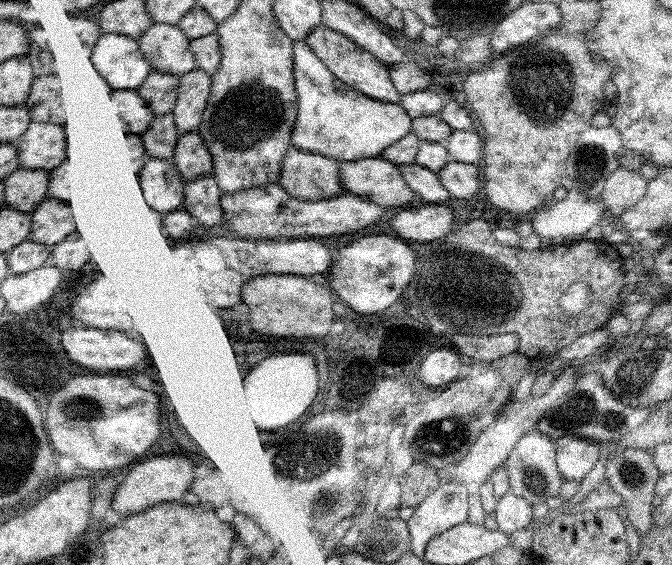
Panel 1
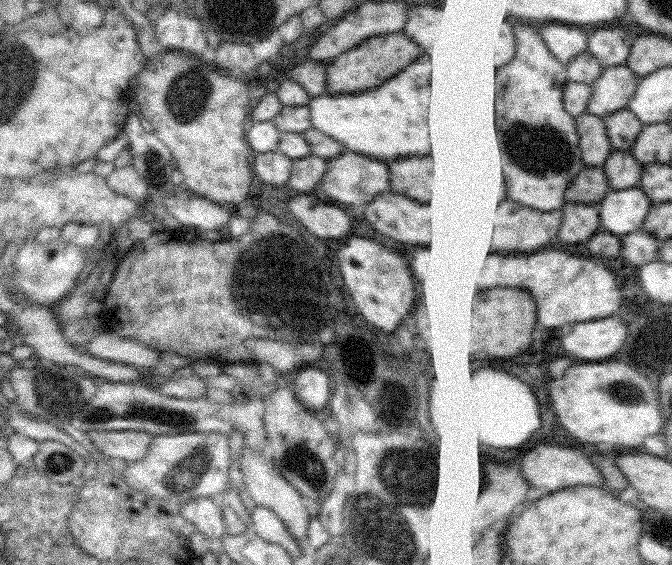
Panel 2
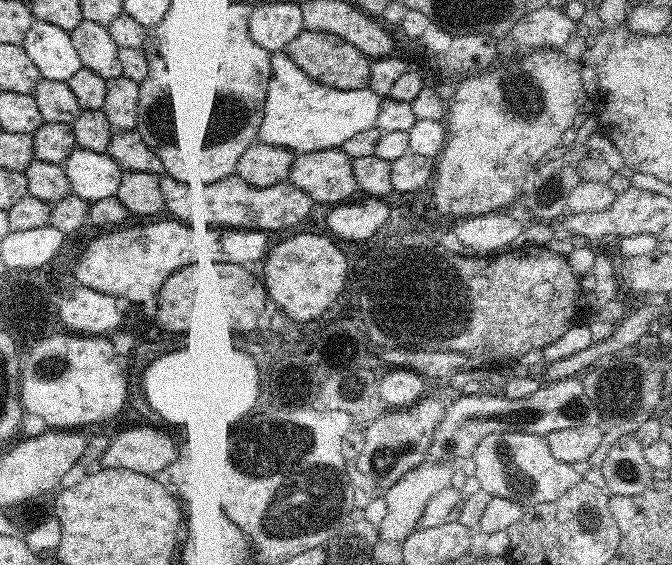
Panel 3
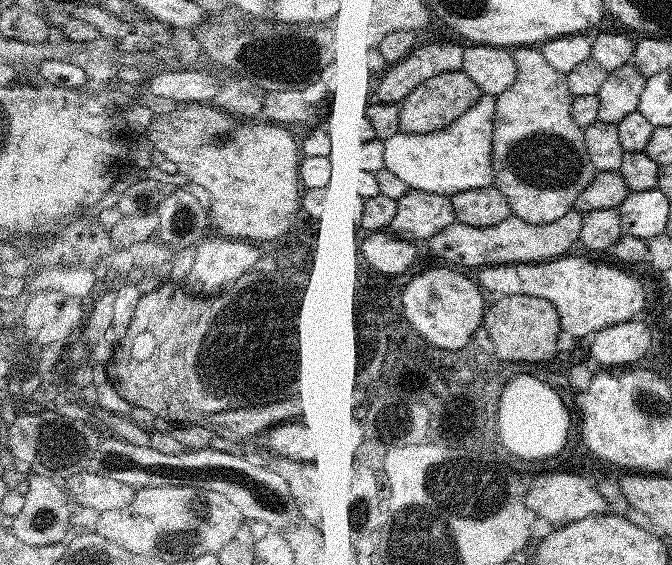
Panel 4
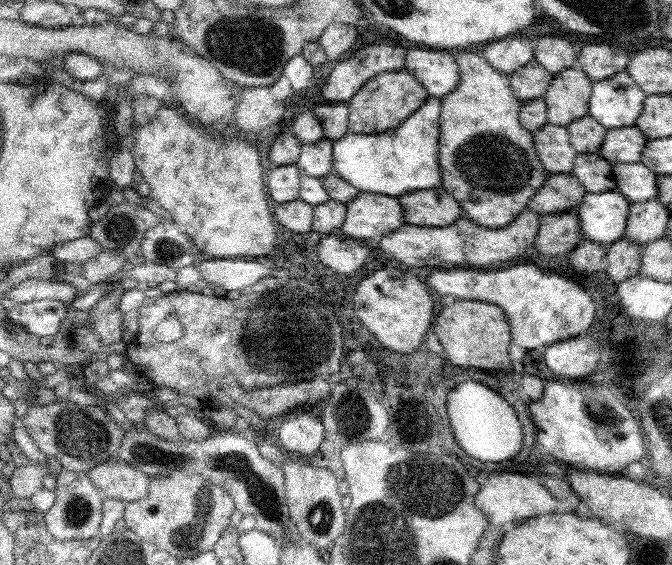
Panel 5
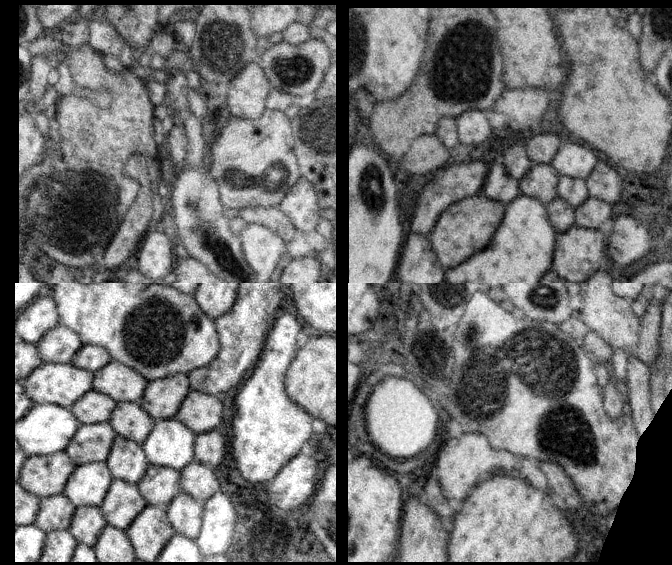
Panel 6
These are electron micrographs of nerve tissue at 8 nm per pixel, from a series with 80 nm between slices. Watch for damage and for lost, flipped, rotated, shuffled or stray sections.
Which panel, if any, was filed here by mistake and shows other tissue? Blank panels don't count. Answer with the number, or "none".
none

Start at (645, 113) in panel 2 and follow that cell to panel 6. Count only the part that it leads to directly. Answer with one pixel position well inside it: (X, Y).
(45, 431)

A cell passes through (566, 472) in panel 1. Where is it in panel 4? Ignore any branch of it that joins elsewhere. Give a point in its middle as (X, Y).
(102, 493)

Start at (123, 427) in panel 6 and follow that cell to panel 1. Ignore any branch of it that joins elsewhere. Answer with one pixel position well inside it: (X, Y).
(158, 140)

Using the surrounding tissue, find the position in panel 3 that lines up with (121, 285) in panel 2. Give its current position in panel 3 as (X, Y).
(576, 289)

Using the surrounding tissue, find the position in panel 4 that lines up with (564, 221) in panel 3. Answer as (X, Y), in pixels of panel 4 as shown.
(153, 249)

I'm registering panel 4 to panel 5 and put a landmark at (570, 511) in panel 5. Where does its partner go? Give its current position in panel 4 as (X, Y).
(613, 512)

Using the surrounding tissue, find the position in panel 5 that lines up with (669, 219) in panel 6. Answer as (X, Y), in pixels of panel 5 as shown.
(314, 278)

